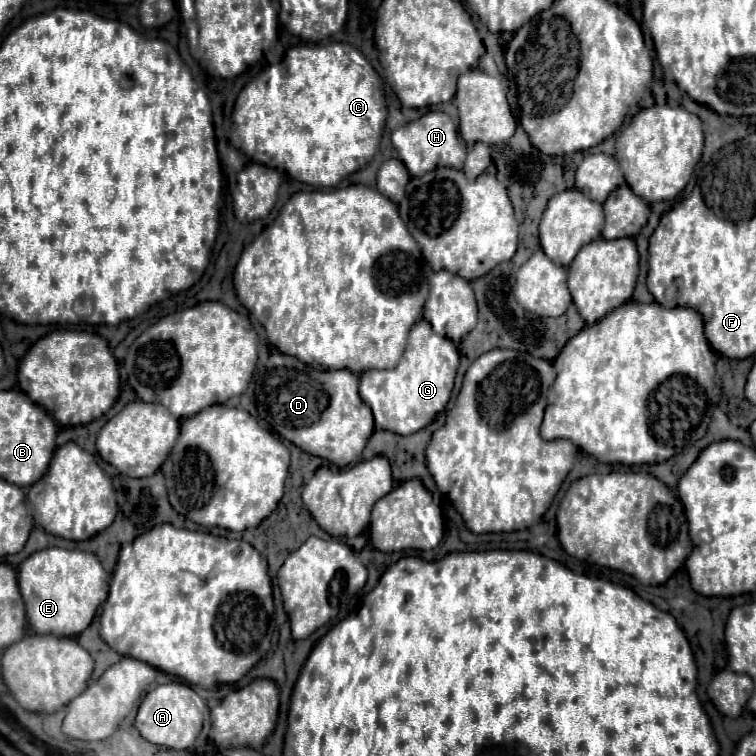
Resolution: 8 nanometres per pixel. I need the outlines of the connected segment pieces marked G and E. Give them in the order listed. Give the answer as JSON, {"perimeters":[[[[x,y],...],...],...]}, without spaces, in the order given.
{"perimeters":[[[[420,319],[410,331],[402,361],[394,369],[386,369],[386,371],[368,369],[360,377],[360,397],[366,401],[366,405],[370,405],[372,413],[374,413],[375,427],[392,431],[396,435],[412,435],[412,433],[424,429],[426,425],[430,425],[434,421],[434,417],[446,407],[446,403],[450,399],[458,363],[460,363],[460,355],[458,355],[456,345],[448,337],[438,337],[430,329],[430,323]]],[[[48,547],[32,553],[18,569],[18,587],[26,605],[26,617],[36,633],[58,637],[80,635],[94,619],[98,605],[108,597],[108,573],[94,553]]]]}

